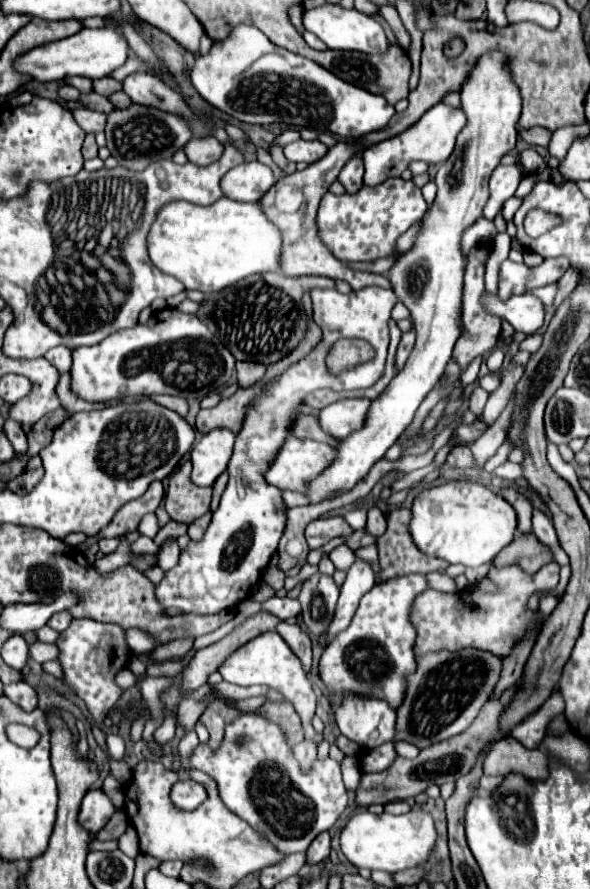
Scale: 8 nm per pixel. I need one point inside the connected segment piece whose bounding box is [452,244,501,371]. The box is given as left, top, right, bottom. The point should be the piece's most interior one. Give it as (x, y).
(482, 331)

